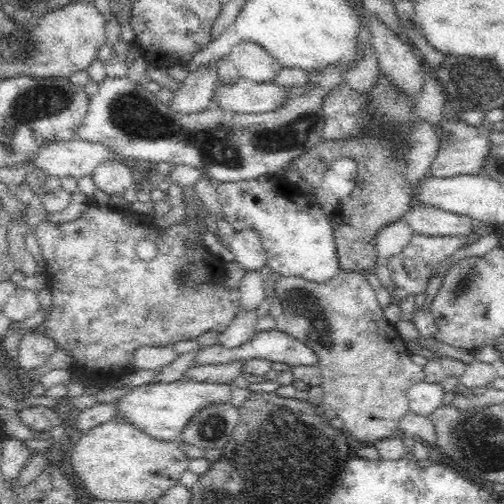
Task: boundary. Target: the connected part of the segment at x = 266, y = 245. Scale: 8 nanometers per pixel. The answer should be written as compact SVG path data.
M262 177L256 180L217 182L215 187L225 220L236 231L248 228L248 226L258 231L267 259L266 265L272 270L272 273L280 275L280 278L298 278L313 284L328 284L336 276L340 276L342 265L338 259L338 249L336 249L330 221L321 208L308 203L306 196L295 185L286 183L286 180L278 177L272 177L270 180Z

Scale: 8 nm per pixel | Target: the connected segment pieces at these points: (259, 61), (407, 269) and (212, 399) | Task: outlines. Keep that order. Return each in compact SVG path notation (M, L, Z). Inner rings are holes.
M244 42L232 48L230 62L238 71L239 77L256 84L274 83L283 66L258 47L258 44Z
M494 226L473 227L468 234L463 236L412 236L407 242L406 248L401 254L386 261L389 272L391 273L391 285L394 289L393 299L399 304L407 297L424 295L427 292L429 281L434 277L436 268L442 263L447 263L460 250L467 248L468 244L477 242L482 237L495 234L500 240L502 238L500 228Z
M172 382L172 384L150 384L140 386L124 394L116 403L114 418L124 419L132 427L140 429L150 438L161 441L178 440L186 422L200 408L211 403L231 401L234 387L228 384L205 384L204 382Z

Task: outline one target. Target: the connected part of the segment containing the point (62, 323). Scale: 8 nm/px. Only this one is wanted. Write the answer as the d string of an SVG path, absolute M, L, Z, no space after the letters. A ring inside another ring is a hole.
M187 200L186 203L190 214L187 222L174 224L164 240L158 240L159 227L134 224L132 218L95 203L74 222L51 224L43 220L36 227L35 237L46 263L47 286L54 308L34 333L52 337L58 349L72 356L74 366L84 366L92 370L92 374L98 370L109 372L130 368L134 350L140 346L170 346L211 331L224 333L239 312L239 290L228 292L224 288L225 264L204 246L202 234L207 227L196 215L195 206ZM144 240L157 245L157 254L152 260L138 257L137 246ZM176 272L184 279L182 286L174 282Z

